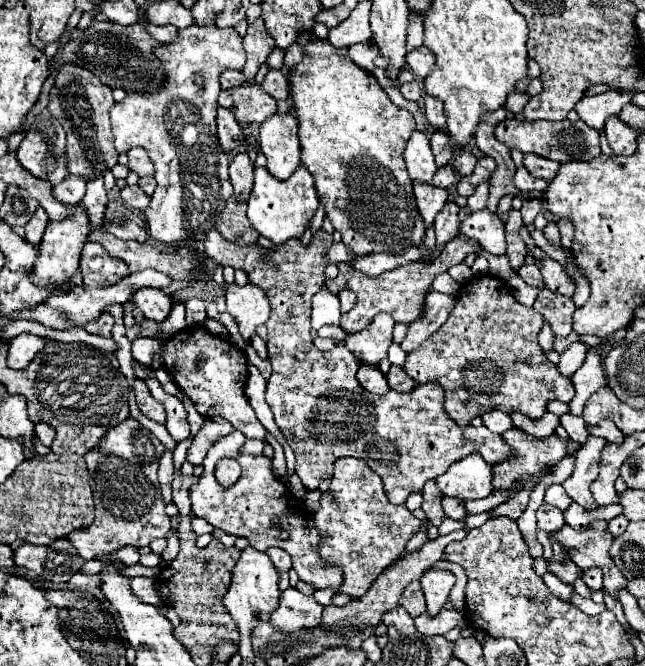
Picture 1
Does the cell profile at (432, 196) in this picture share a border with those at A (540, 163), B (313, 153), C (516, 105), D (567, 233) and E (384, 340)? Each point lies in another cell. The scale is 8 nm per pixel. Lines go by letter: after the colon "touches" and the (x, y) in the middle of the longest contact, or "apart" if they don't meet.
A: apart
B: touches (416, 205)
C: apart
D: apart
E: apart

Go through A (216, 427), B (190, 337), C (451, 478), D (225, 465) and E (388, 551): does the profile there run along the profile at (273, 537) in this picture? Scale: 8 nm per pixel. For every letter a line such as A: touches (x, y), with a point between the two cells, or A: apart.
A: touches (214, 443)
B: touches (241, 433)
C: apart
D: touches (215, 476)
E: touches (323, 556)

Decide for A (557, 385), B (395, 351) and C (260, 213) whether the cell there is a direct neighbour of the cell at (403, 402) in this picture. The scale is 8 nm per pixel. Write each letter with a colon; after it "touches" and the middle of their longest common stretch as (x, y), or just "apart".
A: touches (443, 402)
B: apart
C: touches (287, 240)

